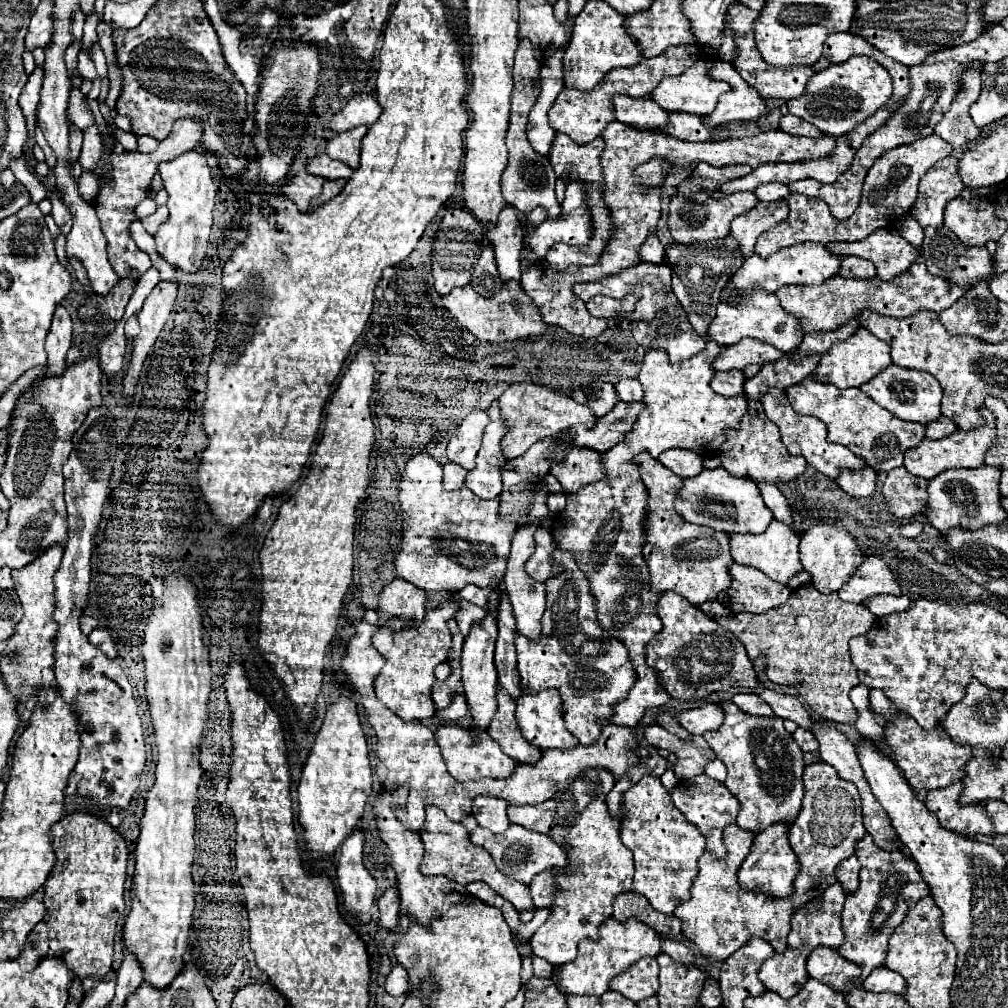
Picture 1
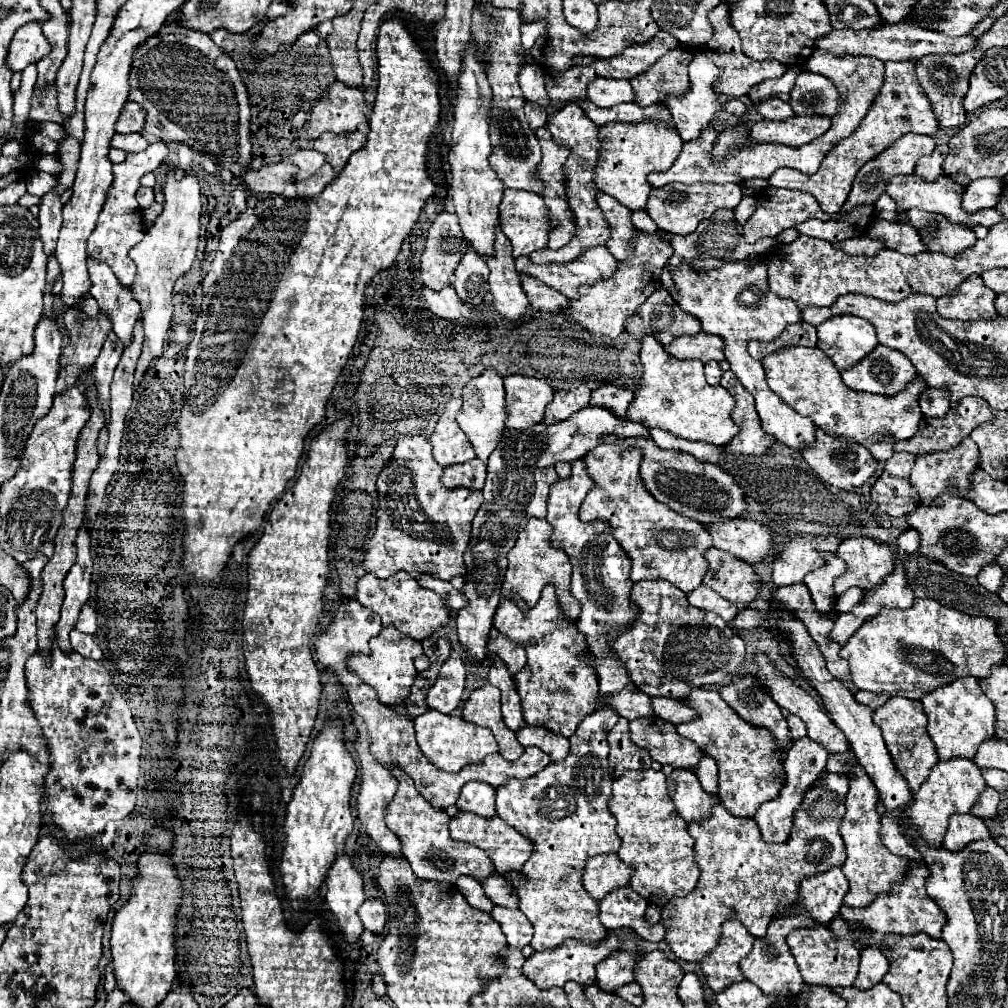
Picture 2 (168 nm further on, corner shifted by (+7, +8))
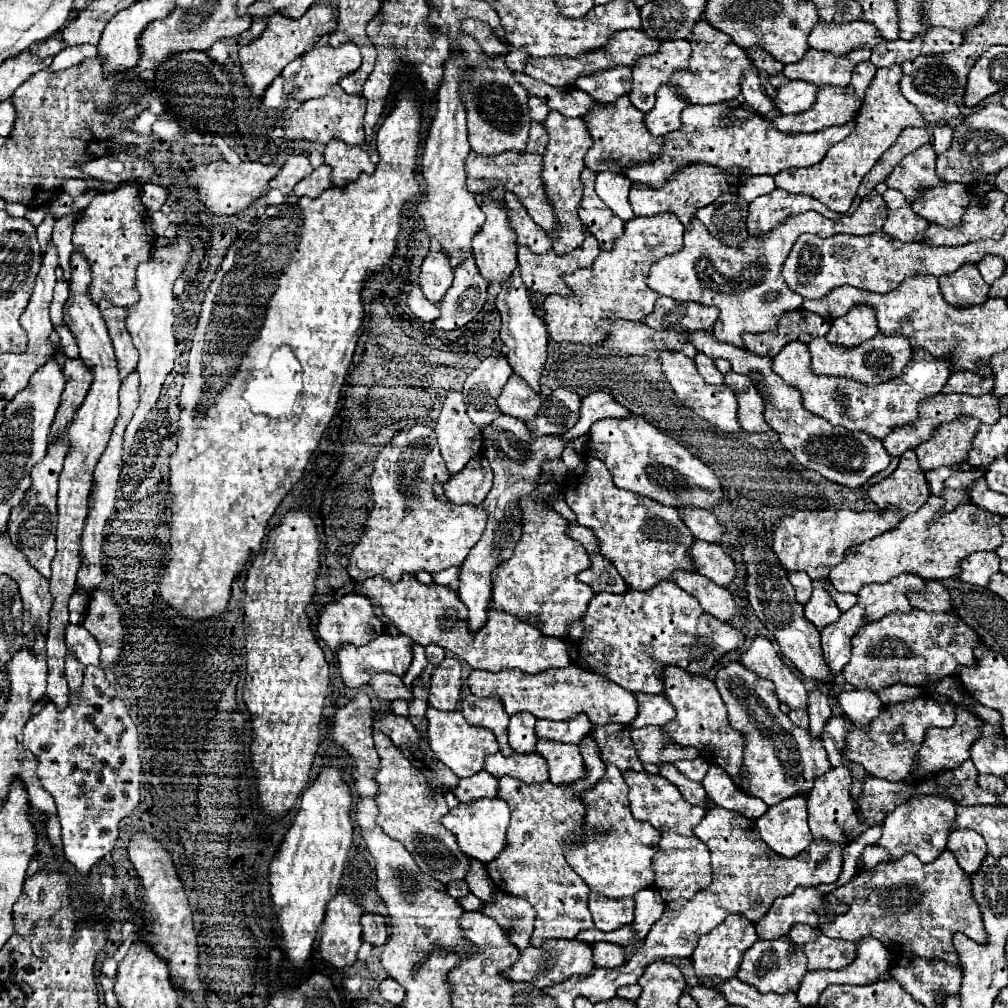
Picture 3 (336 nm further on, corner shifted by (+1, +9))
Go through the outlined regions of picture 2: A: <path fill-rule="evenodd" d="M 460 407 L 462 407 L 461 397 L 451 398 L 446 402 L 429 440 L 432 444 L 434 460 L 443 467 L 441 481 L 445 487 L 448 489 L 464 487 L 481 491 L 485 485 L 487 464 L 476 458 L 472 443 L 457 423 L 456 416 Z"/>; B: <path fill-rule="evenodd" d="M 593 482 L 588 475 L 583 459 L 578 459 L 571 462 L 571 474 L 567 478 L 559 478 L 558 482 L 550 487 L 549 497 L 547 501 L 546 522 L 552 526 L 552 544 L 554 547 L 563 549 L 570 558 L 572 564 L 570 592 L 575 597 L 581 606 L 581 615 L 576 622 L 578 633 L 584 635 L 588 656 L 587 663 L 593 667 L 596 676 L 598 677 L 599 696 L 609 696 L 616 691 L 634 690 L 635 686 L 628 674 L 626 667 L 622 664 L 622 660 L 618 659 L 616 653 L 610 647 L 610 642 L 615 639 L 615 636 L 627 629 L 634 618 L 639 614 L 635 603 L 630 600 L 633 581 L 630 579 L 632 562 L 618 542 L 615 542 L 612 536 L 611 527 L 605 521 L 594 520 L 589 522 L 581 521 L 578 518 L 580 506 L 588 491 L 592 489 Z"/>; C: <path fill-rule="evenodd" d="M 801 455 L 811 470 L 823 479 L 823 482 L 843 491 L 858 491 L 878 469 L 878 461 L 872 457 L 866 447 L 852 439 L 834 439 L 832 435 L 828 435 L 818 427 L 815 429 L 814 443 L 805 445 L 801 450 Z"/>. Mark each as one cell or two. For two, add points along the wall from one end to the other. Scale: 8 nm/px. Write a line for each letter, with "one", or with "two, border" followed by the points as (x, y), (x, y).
A: two, border (475, 458), (450, 464), (443, 468)
B: one
C: one

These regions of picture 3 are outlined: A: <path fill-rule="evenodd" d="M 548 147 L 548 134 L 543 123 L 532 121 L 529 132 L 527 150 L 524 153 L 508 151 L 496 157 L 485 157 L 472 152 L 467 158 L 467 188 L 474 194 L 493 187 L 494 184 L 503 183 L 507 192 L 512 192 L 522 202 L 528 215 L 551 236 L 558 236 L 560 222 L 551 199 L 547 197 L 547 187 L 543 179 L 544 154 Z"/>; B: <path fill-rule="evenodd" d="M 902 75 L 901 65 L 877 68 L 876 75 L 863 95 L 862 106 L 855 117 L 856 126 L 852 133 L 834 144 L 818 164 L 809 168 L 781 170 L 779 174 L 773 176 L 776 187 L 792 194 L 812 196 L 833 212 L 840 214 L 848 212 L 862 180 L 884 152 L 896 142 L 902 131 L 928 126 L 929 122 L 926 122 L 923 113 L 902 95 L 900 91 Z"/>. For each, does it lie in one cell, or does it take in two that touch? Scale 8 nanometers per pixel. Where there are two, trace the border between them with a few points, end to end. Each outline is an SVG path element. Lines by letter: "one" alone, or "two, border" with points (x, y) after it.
A: one
B: one

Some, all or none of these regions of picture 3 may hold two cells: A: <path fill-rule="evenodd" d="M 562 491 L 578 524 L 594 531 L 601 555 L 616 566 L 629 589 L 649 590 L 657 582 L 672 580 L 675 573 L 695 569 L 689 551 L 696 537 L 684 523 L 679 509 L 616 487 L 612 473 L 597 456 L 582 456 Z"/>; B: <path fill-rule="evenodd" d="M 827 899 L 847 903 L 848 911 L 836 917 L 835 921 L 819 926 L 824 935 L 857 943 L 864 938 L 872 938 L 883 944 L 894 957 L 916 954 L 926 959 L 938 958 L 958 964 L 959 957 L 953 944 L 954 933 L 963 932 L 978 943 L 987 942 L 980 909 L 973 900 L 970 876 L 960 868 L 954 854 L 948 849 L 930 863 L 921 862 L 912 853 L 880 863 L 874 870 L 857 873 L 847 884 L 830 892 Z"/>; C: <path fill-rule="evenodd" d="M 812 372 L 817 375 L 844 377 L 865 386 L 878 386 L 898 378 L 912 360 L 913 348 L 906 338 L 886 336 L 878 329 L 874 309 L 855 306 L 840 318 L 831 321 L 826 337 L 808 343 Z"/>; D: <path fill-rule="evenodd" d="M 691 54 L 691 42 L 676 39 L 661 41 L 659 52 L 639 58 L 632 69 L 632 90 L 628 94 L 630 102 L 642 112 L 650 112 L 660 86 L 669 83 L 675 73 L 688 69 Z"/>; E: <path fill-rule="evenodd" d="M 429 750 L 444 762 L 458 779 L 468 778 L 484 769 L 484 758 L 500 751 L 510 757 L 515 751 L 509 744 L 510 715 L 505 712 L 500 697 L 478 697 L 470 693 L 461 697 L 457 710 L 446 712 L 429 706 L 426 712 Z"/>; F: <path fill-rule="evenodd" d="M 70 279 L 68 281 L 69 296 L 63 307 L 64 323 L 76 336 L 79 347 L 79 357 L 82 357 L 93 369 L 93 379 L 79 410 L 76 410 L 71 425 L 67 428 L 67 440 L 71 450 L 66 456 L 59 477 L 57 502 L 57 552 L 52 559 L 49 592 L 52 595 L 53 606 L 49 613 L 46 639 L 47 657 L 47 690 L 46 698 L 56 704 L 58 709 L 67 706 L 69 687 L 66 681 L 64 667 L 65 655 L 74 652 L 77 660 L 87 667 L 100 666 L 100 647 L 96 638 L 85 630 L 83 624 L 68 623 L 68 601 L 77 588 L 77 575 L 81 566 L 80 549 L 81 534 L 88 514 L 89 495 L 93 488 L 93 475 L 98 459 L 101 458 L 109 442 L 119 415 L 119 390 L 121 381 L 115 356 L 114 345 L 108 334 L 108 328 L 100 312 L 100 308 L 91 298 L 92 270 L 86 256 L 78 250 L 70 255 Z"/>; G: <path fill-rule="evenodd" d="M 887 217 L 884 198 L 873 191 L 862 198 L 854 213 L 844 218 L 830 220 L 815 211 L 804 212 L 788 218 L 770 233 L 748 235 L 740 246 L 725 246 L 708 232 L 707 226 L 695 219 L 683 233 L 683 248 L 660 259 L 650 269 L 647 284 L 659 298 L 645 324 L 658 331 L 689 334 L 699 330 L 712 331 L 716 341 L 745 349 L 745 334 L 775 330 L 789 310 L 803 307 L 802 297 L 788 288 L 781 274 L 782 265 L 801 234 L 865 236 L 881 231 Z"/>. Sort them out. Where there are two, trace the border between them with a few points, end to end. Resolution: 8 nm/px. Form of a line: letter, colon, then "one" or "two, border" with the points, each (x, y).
A: one
B: one
C: two, border (879, 333), (853, 347), (835, 345), (827, 341), (825, 337)
D: one
E: two, border (458, 708), (458, 711), (469, 723), (485, 727), (494, 734), (499, 750)
F: two, border (69, 625), (64, 630), (64, 641), (69, 650)
G: two, border (659, 296), (687, 302), (693, 300), (714, 307), (718, 314), (712, 330)

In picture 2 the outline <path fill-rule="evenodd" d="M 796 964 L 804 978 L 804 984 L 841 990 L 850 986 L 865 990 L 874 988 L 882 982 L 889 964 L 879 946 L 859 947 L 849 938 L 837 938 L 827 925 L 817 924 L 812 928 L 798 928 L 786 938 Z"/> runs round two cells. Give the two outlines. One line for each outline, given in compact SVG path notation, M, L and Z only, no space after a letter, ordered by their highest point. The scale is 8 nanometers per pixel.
M817 924L812 928L798 928L786 938L796 964L804 978L804 984L841 990L853 986L858 975L861 947L849 938L837 938L827 925Z
M863 946L860 951L859 970L853 986L865 990L882 982L889 969L888 959L879 946Z

